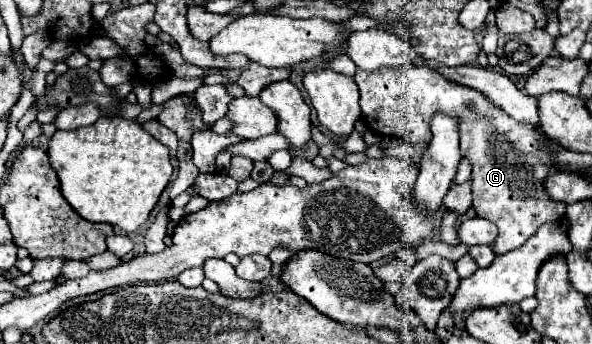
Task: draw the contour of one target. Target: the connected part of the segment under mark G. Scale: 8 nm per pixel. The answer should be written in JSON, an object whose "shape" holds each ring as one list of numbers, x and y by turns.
{"shape":[[413,65,391,71,357,69,355,83,359,87,359,105,365,125,385,137,403,137,409,143,427,145,431,137,431,117,443,111,459,119,461,155,473,165,473,209,479,217,497,225,499,237,493,243,497,255,521,247,543,223,565,215,563,203,553,203,545,195,543,181,553,171,551,155,541,149,543,133,531,125,513,121,505,111,491,105,479,91,461,87,433,67]]}

